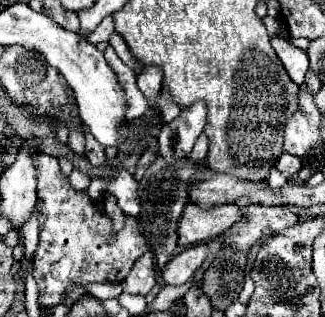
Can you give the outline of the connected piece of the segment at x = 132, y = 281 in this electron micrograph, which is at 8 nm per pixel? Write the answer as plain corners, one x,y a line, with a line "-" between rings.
150,251
141,256
123,280
123,290
129,294
147,294
156,284
154,255

